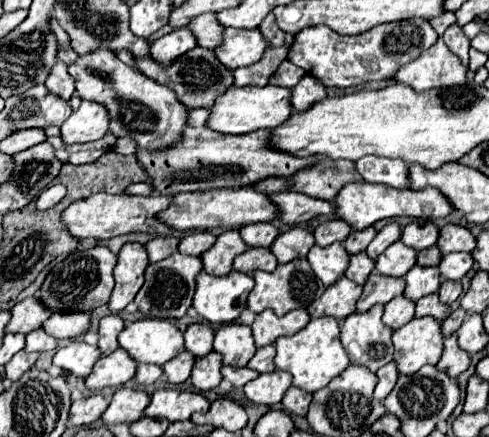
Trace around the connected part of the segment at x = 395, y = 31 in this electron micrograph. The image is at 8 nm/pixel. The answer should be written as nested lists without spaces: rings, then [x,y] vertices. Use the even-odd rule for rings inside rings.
[[[424,18],[388,22],[384,26],[376,26],[356,36],[336,34],[334,30],[328,30],[328,26],[310,26],[296,34],[294,44],[288,52],[288,60],[304,68],[314,78],[318,78],[324,86],[348,88],[364,84],[368,80],[394,78],[400,66],[418,58],[424,50],[436,44],[436,40],[438,40],[436,30]]]

